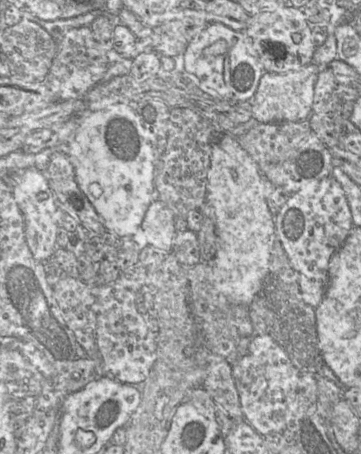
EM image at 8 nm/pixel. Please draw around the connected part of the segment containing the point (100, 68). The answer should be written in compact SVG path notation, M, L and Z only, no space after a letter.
M91 26L72 28L58 41L57 53L47 76L46 83L60 101L82 99L93 86L102 81L109 65L108 51L94 38Z

